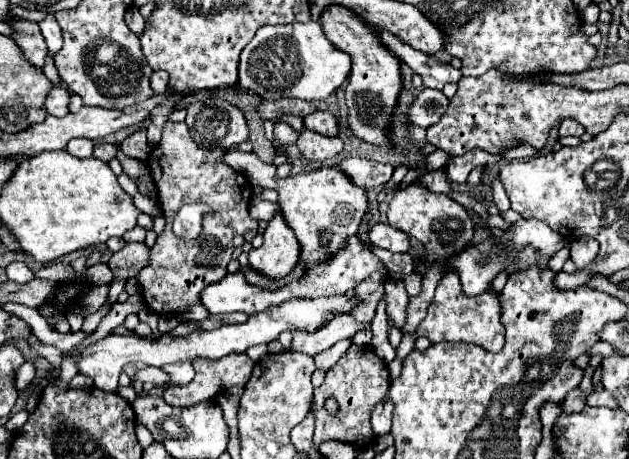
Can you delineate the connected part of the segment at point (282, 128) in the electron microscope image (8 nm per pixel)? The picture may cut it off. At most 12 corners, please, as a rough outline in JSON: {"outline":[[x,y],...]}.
{"outline":[[287,123],[275,125],[279,143],[295,143],[297,131]]}

